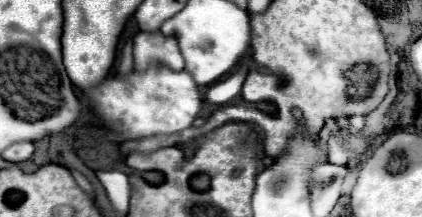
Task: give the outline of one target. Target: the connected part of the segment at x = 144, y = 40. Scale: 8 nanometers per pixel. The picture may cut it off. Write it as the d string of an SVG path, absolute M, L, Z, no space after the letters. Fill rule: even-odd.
M161 31L137 33L133 37L133 57L137 71L143 71L153 59L167 65L173 71L181 71L185 67L181 51L177 47L177 39L165 37Z

